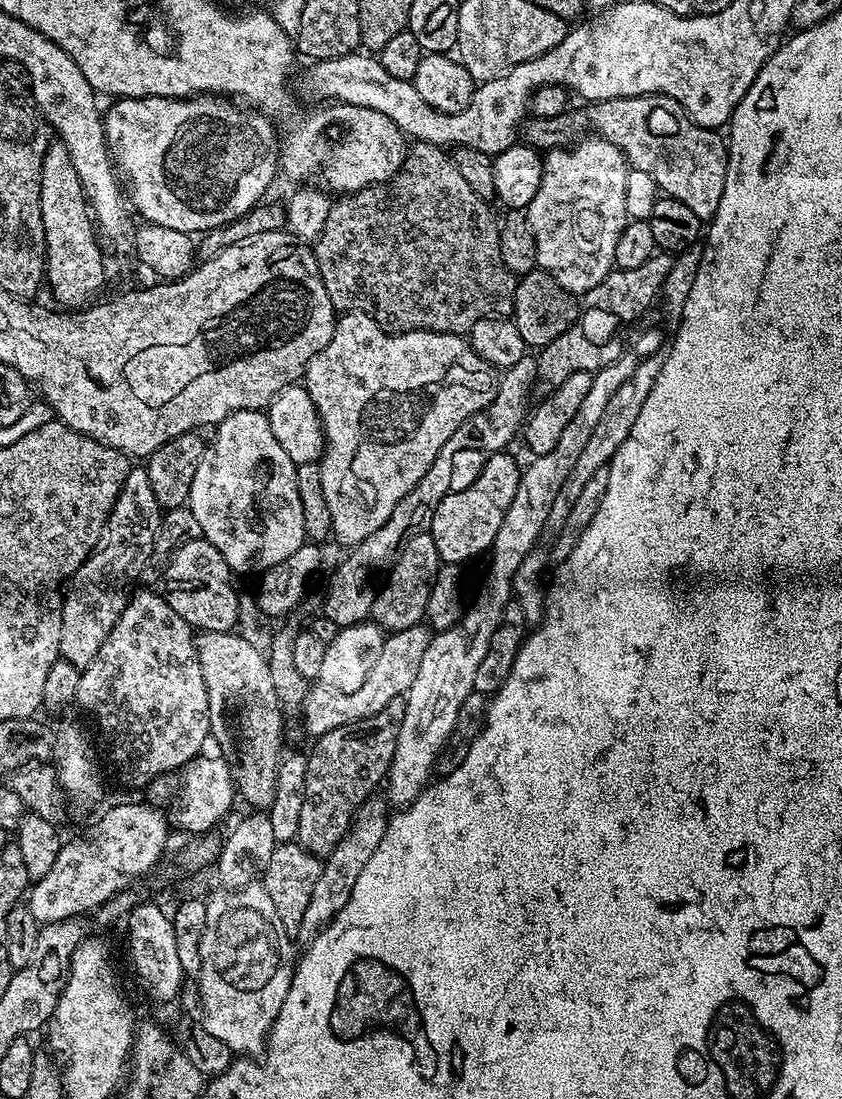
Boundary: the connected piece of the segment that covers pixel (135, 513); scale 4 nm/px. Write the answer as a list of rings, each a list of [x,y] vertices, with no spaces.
[[[133,467],[108,515],[103,543],[67,581],[63,593],[60,639],[60,654],[66,662],[83,670],[90,666],[90,662],[94,662],[94,658],[98,658],[102,642],[106,642],[110,630],[114,630],[122,610],[126,610],[134,595],[132,583],[148,568],[148,559],[160,529],[161,515],[162,509],[158,498],[154,496],[147,467]]]

